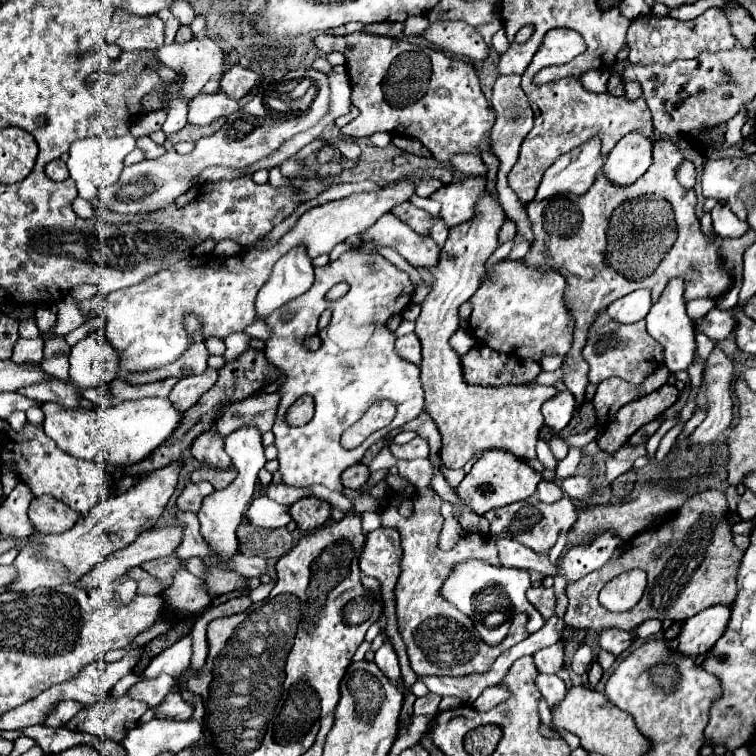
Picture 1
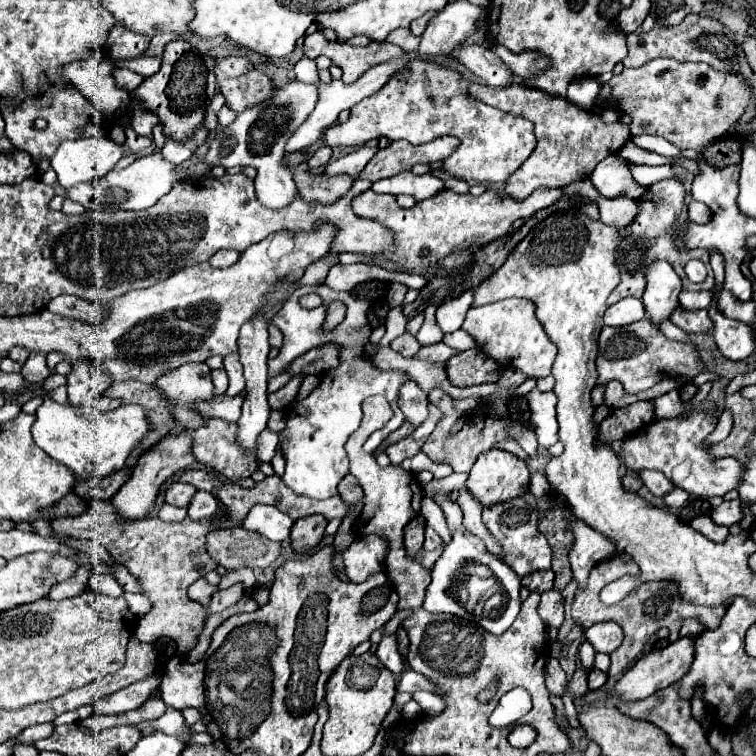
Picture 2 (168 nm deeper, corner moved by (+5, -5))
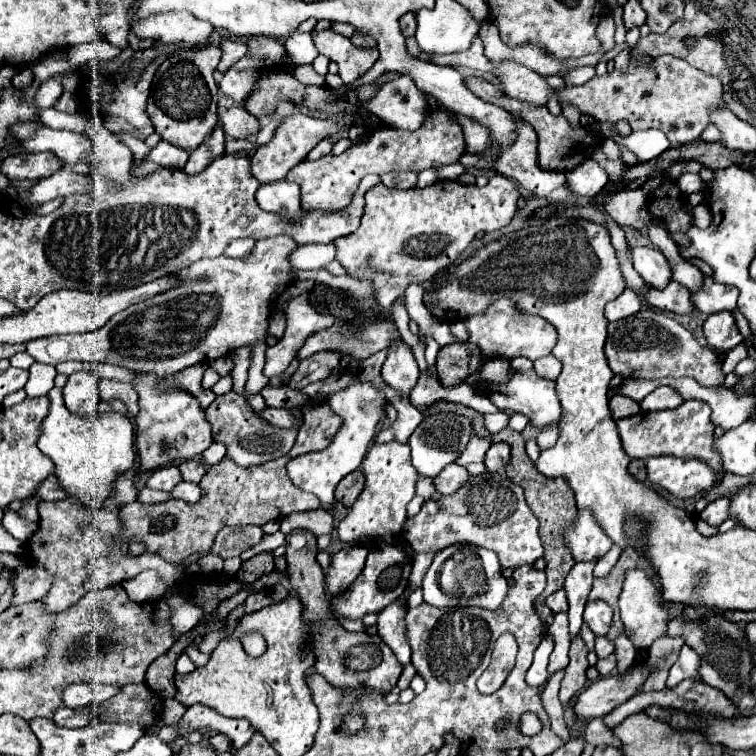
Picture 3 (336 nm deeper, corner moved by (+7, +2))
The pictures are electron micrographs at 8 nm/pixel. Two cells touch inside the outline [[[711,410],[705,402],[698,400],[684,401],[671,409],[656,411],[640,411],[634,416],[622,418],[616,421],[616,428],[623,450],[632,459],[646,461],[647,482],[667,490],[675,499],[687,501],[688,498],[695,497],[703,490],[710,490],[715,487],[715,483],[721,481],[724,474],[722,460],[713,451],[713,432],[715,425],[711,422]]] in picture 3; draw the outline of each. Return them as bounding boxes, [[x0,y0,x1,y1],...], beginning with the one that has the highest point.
[[616,400,722,470],[646,455,724,501]]

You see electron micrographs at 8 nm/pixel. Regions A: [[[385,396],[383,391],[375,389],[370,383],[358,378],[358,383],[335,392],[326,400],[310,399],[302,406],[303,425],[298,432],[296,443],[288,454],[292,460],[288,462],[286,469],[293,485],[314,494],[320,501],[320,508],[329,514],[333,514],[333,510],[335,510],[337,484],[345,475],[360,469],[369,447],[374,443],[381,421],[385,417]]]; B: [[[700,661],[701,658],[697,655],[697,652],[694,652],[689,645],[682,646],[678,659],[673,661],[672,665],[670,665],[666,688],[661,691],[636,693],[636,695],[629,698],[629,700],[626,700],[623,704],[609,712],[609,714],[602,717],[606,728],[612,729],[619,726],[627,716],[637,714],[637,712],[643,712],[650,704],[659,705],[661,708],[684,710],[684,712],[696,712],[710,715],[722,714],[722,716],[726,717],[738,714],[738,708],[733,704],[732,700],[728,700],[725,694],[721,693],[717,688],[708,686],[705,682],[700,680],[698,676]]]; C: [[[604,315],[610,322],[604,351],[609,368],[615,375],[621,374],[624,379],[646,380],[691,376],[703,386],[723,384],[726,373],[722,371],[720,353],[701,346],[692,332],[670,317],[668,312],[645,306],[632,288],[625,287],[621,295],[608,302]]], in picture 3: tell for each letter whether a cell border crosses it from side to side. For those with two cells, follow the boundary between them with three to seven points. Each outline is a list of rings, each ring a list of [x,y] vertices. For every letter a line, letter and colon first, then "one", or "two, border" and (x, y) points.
A: two, border (324, 400), (341, 419), (339, 429), (324, 449), (302, 453), (292, 458)
B: two, border (699, 679), (685, 678), (674, 687), (666, 687)
C: two, border (643, 304), (635, 313), (610, 322)

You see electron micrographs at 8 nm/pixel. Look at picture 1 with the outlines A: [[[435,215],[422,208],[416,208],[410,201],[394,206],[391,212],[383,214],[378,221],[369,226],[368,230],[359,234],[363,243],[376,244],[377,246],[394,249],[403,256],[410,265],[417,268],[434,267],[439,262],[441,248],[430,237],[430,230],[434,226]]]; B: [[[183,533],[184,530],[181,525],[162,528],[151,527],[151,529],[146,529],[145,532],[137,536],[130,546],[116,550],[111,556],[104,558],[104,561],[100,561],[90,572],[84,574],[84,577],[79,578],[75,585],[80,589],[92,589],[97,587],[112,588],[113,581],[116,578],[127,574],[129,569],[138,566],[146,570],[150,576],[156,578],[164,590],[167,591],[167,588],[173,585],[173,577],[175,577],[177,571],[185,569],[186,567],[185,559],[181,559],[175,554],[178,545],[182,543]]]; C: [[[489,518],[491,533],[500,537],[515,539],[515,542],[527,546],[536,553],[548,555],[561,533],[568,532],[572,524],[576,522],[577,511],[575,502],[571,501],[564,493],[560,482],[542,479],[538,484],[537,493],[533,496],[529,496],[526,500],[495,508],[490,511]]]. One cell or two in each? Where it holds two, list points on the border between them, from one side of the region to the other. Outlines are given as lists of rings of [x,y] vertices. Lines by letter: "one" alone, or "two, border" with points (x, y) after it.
A: two, border (390, 213), (401, 219), (418, 233), (429, 237)
B: two, border (174, 553), (146, 560), (139, 567)
C: two, border (537, 493), (537, 496), (547, 503), (557, 501), (562, 496), (566, 497)

